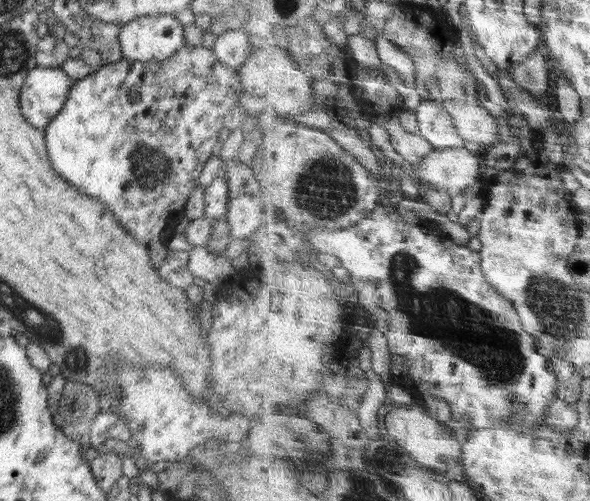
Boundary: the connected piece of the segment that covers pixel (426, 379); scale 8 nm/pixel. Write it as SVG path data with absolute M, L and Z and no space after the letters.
M379 206L371 213L366 221L362 221L356 227L340 229L336 232L329 230L314 230L308 232L307 237L316 246L317 250L333 254L339 258L342 265L351 273L351 284L359 294L358 303L370 314L372 325L376 326L388 338L388 345L391 351L391 377L392 382L411 391L416 396L436 396L443 399L451 406L452 418L456 421L465 420L470 423L470 430L476 429L514 429L524 432L528 428L538 428L542 426L549 411L549 404L558 399L559 378L552 367L552 362L548 355L539 351L537 338L525 330L525 323L522 320L519 310L514 302L506 295L502 294L498 288L490 284L483 270L483 256L480 251L474 251L468 246L458 246L442 232L435 229L433 232L420 228L420 226L410 226L404 218L402 212L389 210L386 206Z

